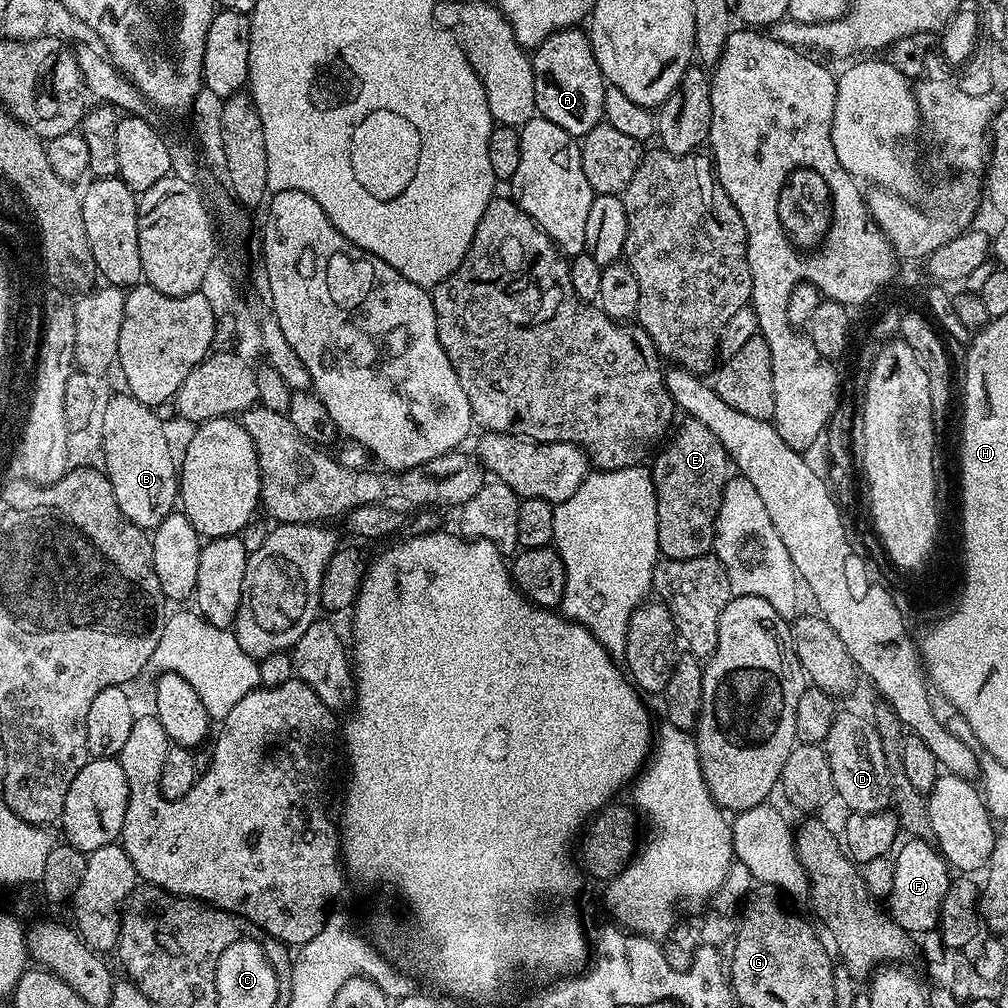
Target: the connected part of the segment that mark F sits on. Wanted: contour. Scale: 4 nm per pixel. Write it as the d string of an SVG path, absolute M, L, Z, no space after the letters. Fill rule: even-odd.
M905 839L899 845L894 859L894 890L890 897L890 915L909 934L928 932L940 923L940 907L946 898L950 865L927 840Z

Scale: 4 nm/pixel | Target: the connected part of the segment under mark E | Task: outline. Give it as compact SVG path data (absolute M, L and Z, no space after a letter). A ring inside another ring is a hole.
M685 417L681 421L650 466L655 486L660 553L669 560L685 560L711 551L715 543L716 512L730 478L730 461L722 442L700 420Z

